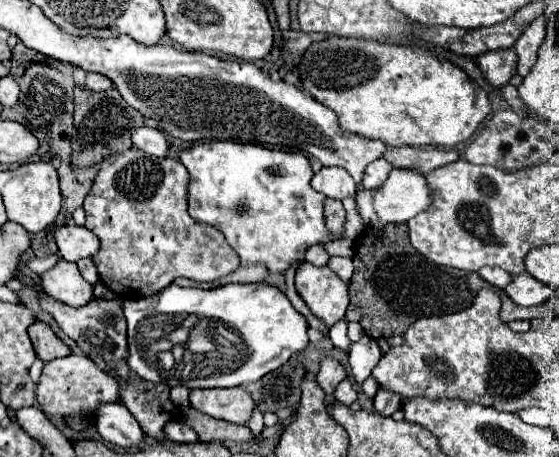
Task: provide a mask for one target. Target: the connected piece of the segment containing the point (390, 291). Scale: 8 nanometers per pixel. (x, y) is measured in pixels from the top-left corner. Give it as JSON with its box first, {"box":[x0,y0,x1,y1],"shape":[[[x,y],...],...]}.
{"box":[346,224,474,338],"shape":[[[388,224],[384,228],[370,228],[366,226],[364,234],[354,240],[354,274],[350,280],[350,306],[346,318],[350,322],[358,322],[370,338],[390,338],[396,334],[404,334],[406,326],[418,318],[426,316],[444,316],[454,314],[460,310],[470,308],[474,302],[474,290],[468,282],[464,270],[444,268],[432,264],[422,254],[418,254],[408,240],[408,226],[406,224]]]}

